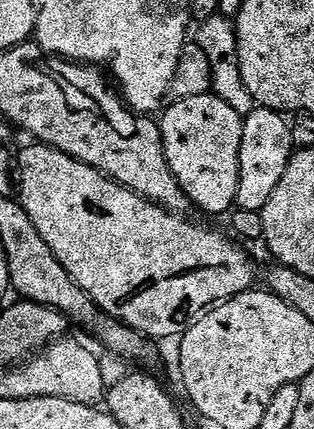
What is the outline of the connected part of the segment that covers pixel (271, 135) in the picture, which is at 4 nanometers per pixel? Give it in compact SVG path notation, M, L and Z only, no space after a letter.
M257 106L256 110L243 116L243 120L236 207L242 211L261 212L266 201L270 201L270 193L278 189L278 181L282 181L282 173L286 173L286 165L294 154L292 128L281 112L272 111L269 107Z

